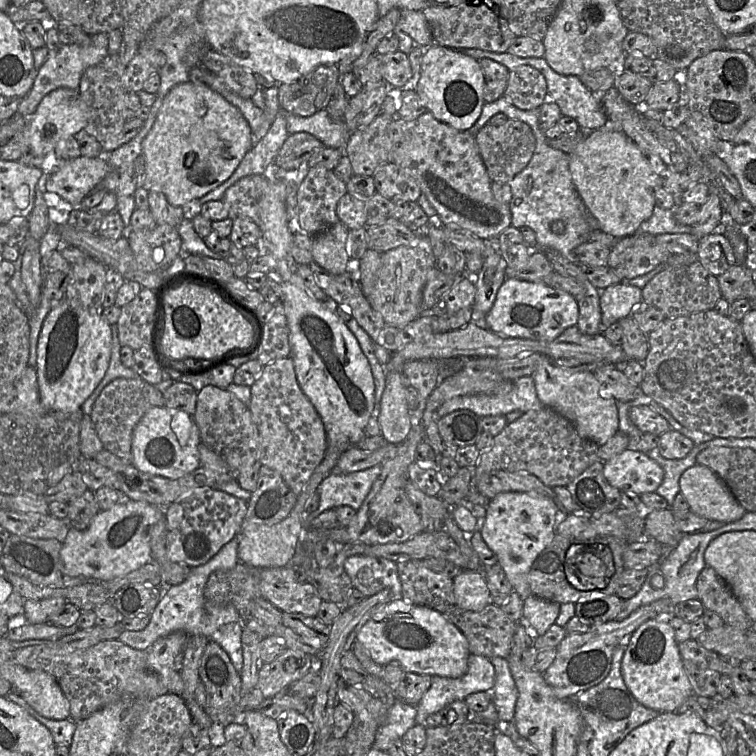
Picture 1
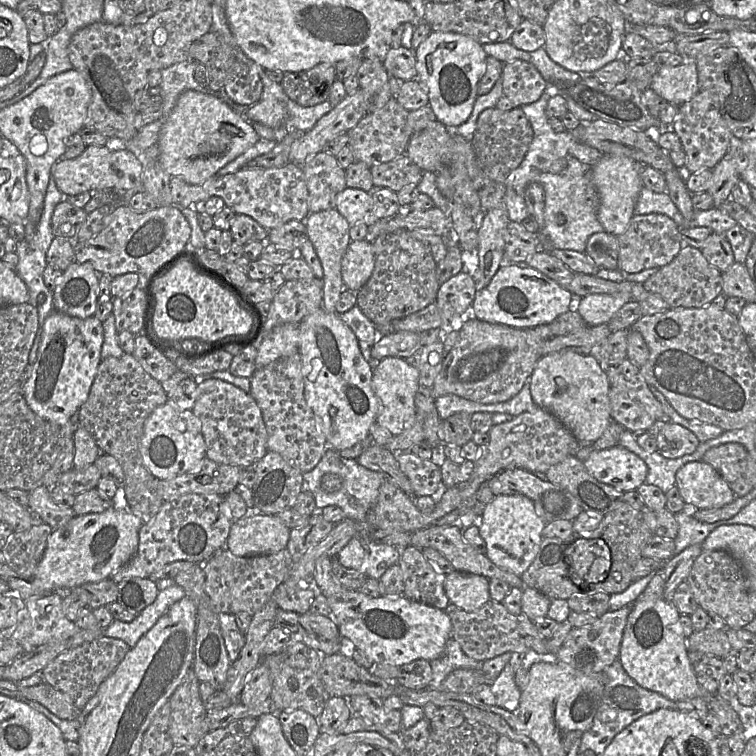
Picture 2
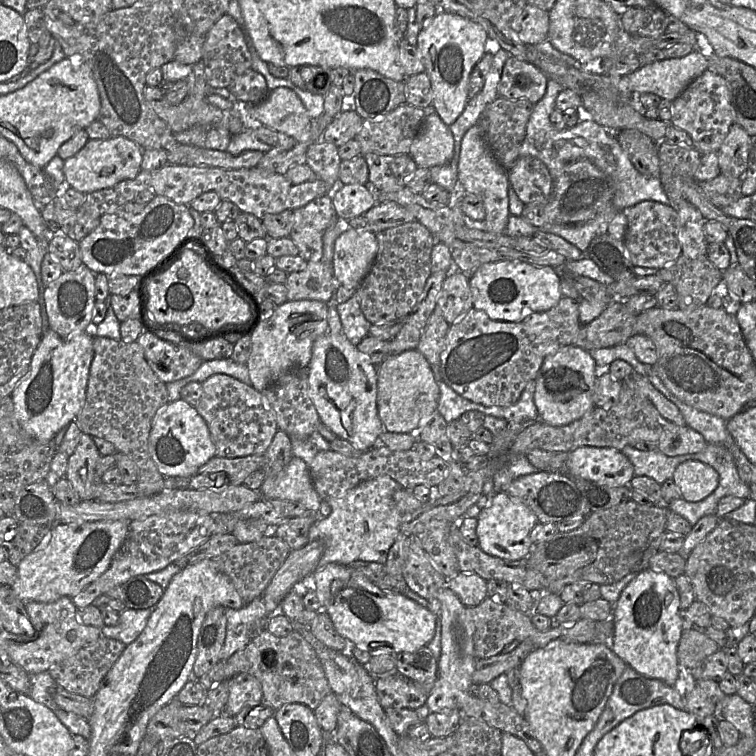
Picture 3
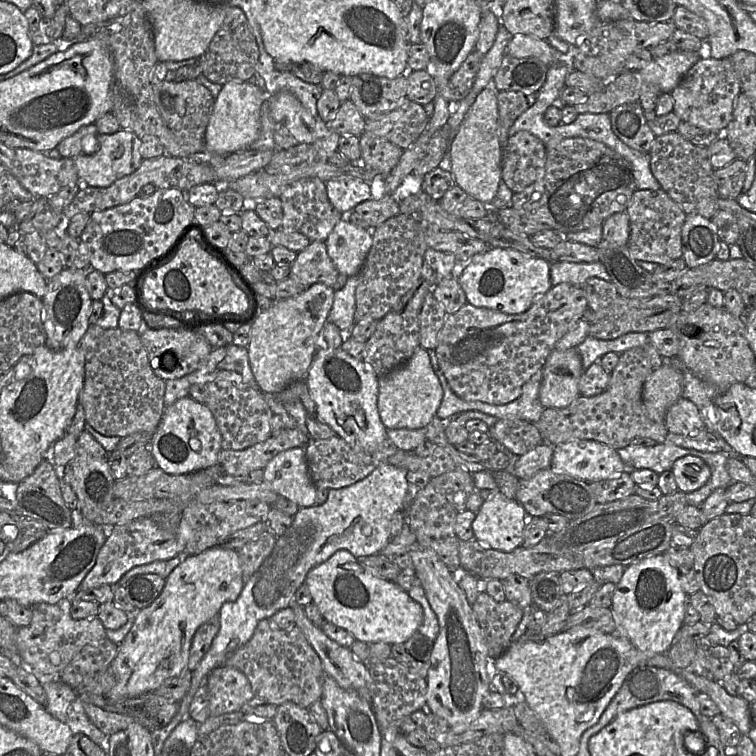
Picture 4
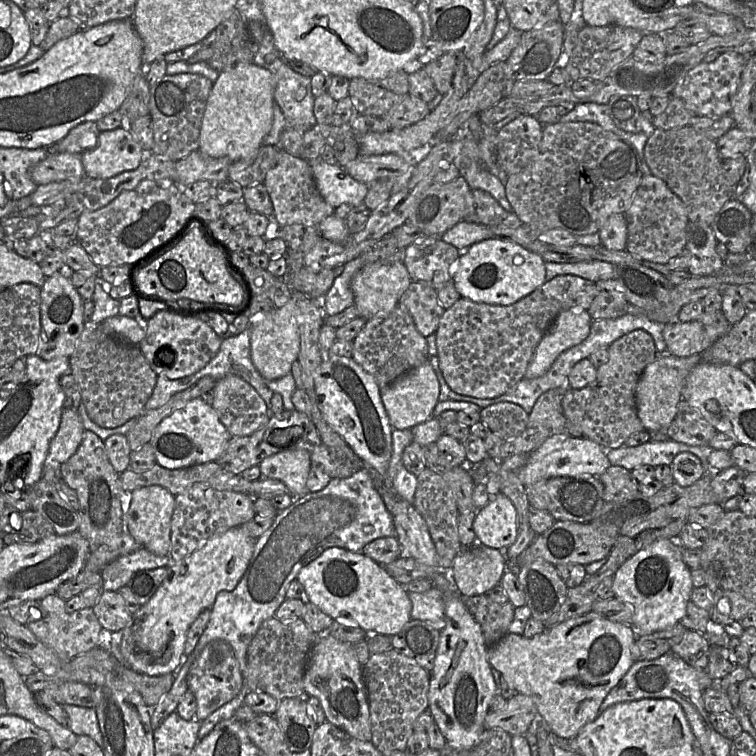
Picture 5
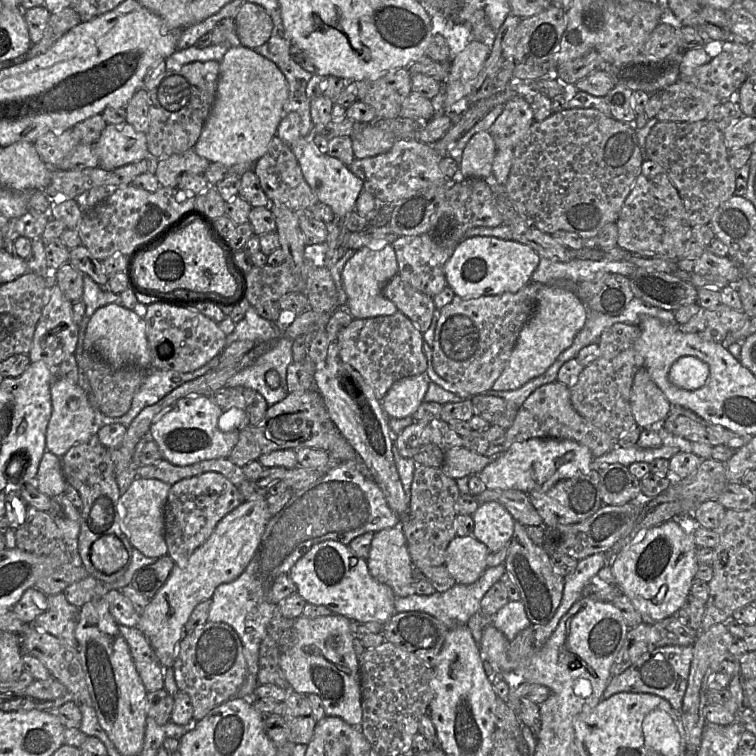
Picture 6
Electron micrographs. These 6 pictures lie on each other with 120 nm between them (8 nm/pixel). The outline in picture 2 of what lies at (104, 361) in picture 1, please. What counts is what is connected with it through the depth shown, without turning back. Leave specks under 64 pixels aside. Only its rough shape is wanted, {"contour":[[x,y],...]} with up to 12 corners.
{"contour":[[53,311],[22,388],[66,423],[87,401],[103,323]]}

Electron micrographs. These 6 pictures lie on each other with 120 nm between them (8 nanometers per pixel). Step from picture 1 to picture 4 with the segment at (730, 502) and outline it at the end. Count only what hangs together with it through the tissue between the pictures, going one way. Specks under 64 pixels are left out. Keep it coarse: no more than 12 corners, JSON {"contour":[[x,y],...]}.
{"contour":[[692,455],[676,460],[678,490],[696,491],[711,476],[709,466]]}

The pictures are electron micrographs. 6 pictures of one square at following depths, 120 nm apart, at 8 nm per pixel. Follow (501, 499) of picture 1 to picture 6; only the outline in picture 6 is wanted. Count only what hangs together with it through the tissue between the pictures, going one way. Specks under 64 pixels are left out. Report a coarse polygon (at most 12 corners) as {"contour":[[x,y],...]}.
{"contour":[[482,503],[473,536],[490,552],[508,547],[515,520],[502,504]]}

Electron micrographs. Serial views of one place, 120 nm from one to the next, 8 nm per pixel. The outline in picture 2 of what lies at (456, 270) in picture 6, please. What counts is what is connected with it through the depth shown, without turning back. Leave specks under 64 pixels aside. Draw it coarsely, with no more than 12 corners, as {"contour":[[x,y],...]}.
{"contour":[[504,265],[476,292],[473,317],[532,329],[576,311],[569,290]]}

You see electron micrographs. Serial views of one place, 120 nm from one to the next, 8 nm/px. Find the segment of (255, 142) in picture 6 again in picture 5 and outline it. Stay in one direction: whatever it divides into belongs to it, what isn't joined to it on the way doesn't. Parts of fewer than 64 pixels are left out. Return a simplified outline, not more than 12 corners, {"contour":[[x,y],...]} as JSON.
{"contour":[[221,71],[198,150],[233,162],[272,128],[273,74]]}

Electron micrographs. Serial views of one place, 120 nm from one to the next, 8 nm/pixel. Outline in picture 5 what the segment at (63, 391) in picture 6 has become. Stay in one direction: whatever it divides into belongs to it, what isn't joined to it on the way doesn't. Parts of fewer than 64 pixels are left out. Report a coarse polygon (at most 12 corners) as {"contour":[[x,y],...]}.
{"contour":[[65,407],[50,442],[50,461],[66,462],[85,428],[78,411]]}

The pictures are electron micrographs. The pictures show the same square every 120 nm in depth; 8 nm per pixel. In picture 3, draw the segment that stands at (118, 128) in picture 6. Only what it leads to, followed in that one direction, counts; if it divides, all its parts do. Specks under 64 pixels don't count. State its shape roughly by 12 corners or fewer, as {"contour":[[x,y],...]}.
{"contour":[[124,136],[89,139],[64,160],[83,193],[135,178],[142,147]]}

